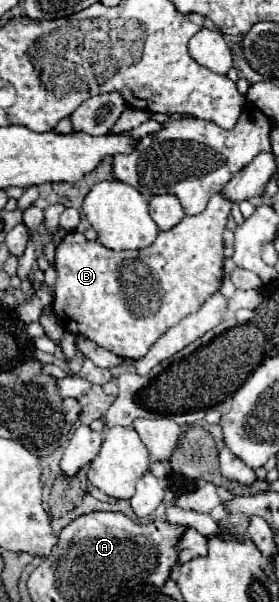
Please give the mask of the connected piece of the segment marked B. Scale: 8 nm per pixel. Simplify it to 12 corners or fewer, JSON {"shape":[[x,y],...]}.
{"shape":[[231,201],[147,249],[71,231],[61,327],[139,359],[223,279]]}

